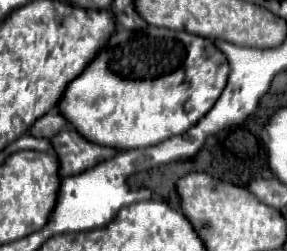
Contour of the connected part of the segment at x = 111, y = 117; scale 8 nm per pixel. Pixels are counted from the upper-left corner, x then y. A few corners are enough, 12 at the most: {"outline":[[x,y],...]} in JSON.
{"outline":[[116,28],[66,86],[92,144],[146,148],[222,94],[208,38]]}

